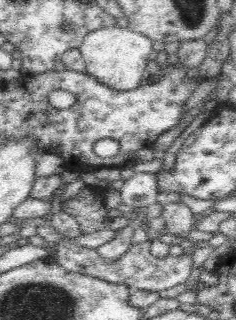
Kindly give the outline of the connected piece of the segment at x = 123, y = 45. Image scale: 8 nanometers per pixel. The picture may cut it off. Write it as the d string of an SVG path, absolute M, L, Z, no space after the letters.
M111 26L89 33L78 48L85 58L88 77L115 91L131 91L143 85L153 42L129 27Z

